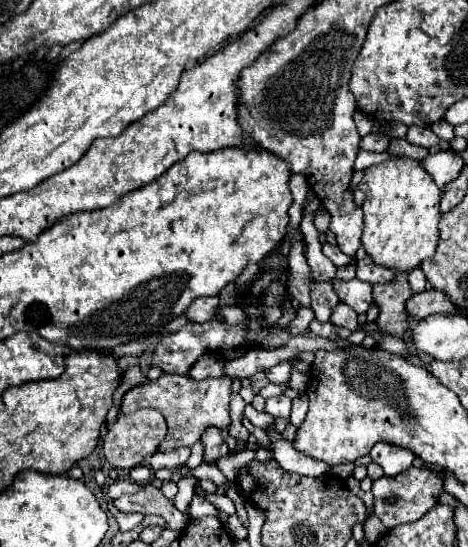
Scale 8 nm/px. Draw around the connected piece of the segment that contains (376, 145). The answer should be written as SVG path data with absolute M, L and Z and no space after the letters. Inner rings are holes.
M368 134L362 138L360 148L362 150L372 150L372 152L384 152L390 144L390 138L386 134Z

